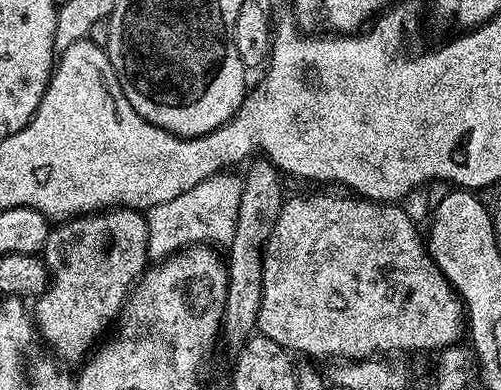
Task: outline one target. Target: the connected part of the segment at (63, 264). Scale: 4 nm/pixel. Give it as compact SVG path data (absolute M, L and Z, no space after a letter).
M111 208L88 216L76 216L51 227L44 249L44 261L49 269L49 287L33 301L32 315L48 344L50 339L49 347L63 361L81 361L95 347L94 339L110 323L110 327L115 323L126 303L126 297L132 291L132 285L148 267L147 242L146 217L137 208Z

